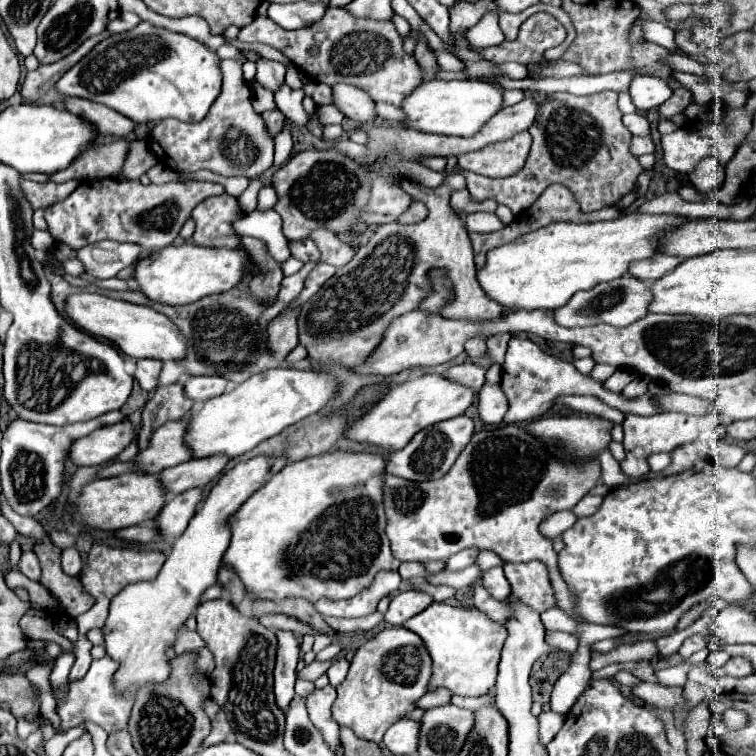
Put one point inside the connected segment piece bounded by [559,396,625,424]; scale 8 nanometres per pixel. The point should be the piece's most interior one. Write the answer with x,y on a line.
586,404

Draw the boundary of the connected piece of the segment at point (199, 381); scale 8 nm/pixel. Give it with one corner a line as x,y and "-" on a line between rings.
191,376
185,382
185,394
195,402
205,402
207,398
223,394
225,386
227,380
219,376

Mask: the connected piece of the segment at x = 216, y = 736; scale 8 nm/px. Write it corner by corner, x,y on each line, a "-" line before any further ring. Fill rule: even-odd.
219,712
219,716
217,716
215,722
213,722
213,730
211,730
211,734
205,738
203,746
211,746
211,744
219,744
219,742
227,740
227,738
229,738
229,732
231,732
231,728
227,726
227,718
225,718
223,712

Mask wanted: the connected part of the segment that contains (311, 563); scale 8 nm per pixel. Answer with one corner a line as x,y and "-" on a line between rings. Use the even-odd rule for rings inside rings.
341,450
287,464
231,516
231,546
227,548
221,566
231,568
239,576
251,600
277,602
285,598
305,598
315,604
321,598
353,598
371,584
371,578
379,570
397,570
401,564
391,556
389,540
385,536
381,494
383,472
385,460
381,454

